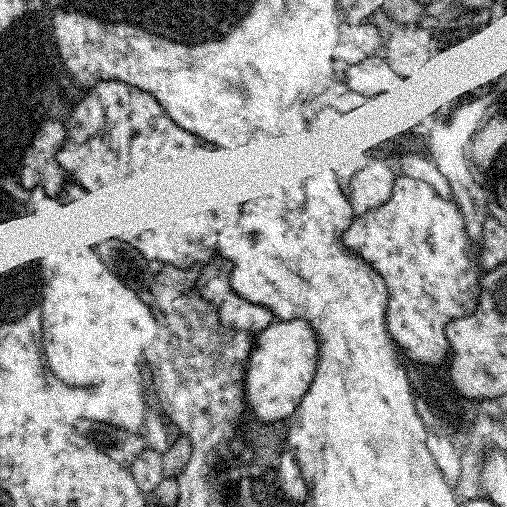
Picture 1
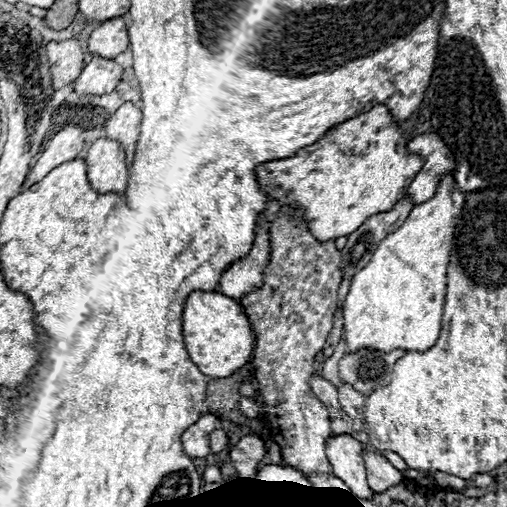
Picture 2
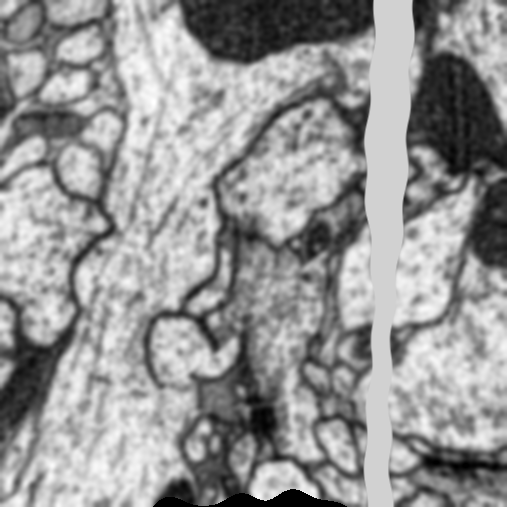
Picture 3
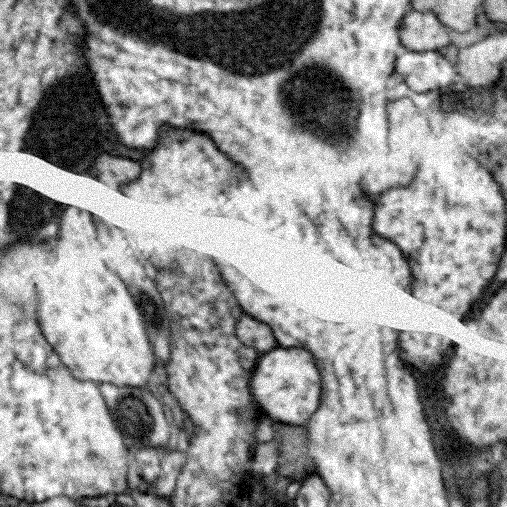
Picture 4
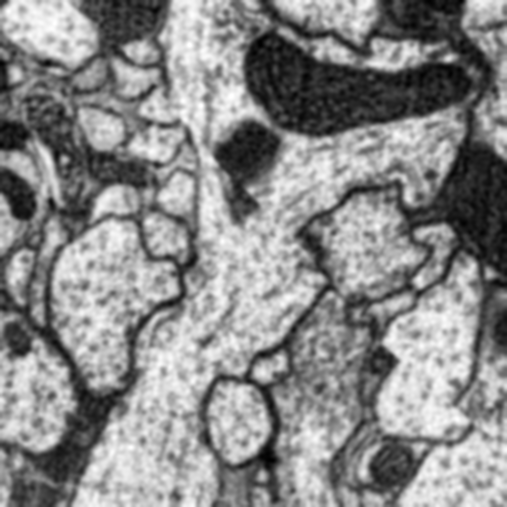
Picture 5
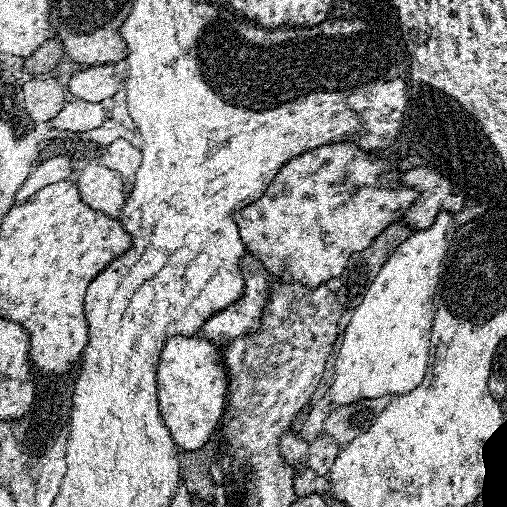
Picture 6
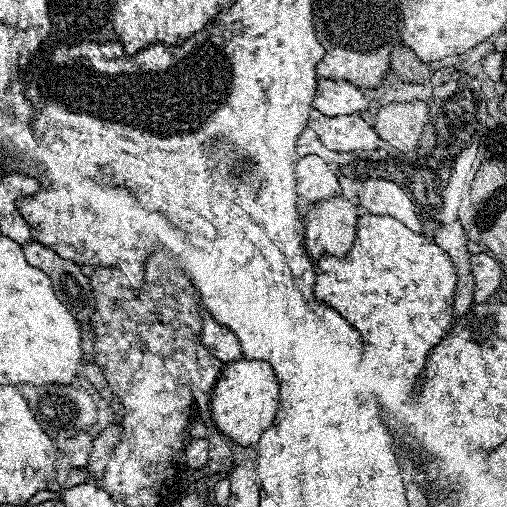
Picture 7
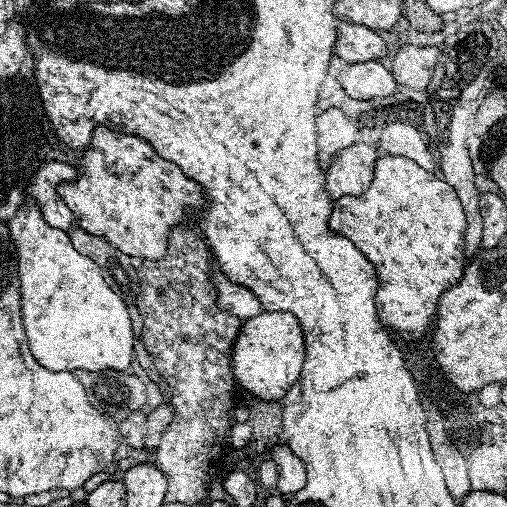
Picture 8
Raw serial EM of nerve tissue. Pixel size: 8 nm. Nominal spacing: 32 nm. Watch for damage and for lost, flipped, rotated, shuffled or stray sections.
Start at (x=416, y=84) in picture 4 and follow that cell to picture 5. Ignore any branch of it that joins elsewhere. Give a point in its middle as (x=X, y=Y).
(x=153, y=143)

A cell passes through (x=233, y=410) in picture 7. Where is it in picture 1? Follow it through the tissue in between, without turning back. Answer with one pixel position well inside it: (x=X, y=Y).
(x=279, y=370)

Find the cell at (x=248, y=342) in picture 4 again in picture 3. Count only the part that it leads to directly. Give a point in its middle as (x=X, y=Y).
(x=213, y=296)

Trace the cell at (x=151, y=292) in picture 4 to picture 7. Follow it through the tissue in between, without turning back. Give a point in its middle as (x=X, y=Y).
(x=70, y=287)

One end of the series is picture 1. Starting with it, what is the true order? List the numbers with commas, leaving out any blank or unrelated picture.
1, 6, 3, 2, 8, 7, 5, 4

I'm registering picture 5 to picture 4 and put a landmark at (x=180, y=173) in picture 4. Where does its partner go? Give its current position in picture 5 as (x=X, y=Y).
(x=370, y=231)

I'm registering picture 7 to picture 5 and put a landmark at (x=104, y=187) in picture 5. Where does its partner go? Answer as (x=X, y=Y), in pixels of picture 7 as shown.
(x=398, y=187)

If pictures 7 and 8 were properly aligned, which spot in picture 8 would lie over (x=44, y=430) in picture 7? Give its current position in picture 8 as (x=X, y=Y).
(x=100, y=413)

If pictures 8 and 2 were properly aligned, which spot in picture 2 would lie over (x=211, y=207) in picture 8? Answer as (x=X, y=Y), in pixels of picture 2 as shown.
(x=258, y=179)

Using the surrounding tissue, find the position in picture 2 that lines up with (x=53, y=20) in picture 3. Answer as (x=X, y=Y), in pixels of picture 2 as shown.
(x=87, y=10)

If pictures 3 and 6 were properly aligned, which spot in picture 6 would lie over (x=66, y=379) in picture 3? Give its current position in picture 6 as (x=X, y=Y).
(x=85, y=410)

